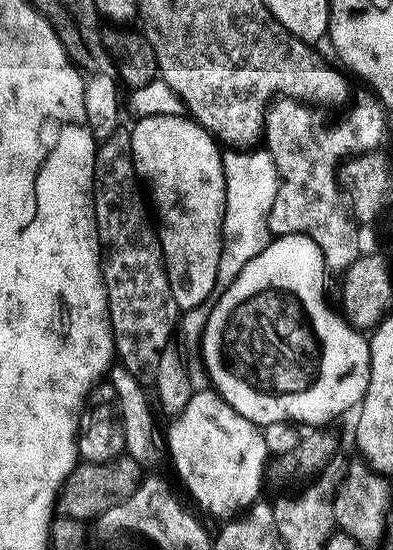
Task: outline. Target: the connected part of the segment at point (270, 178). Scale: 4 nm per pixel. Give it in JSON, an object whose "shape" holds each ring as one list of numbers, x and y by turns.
{"shape":[[265,150,224,151,223,169,225,170,223,253,217,270,216,293,229,290,237,274,241,274,241,270,245,270,245,266,249,266,249,262,253,262,253,258,257,258,257,254,261,254,261,250,267,248,272,239,267,223,273,210,273,198,277,198,280,181,277,166]]}

